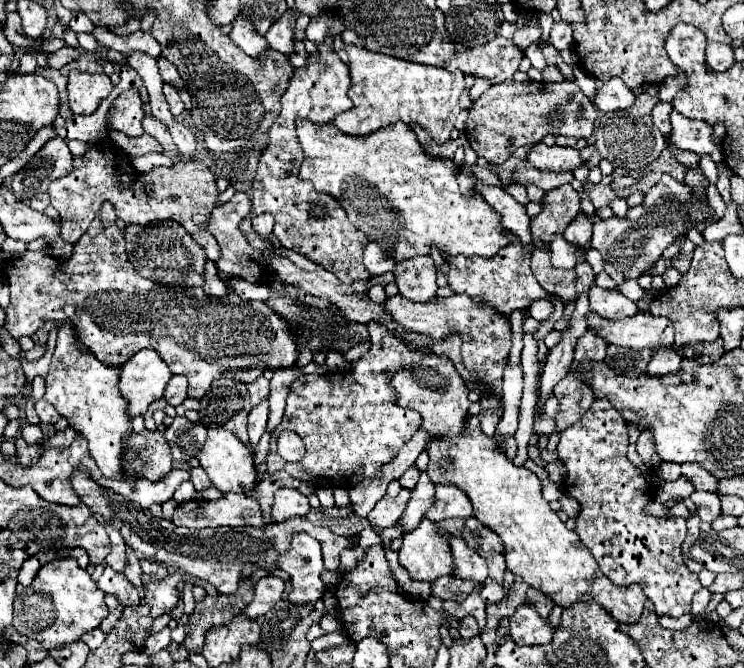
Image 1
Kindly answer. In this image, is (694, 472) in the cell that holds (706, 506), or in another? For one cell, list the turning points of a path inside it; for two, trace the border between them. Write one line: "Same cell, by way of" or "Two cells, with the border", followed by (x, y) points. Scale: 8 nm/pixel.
Two cells, with the border (694, 490), (716, 492)

